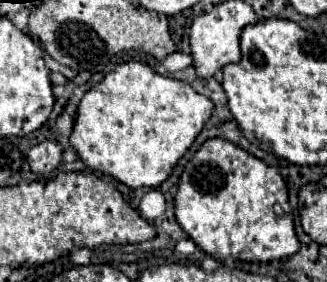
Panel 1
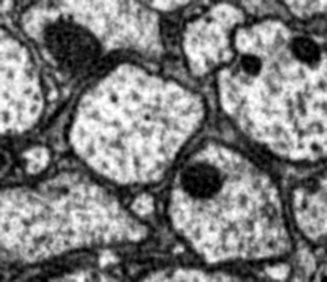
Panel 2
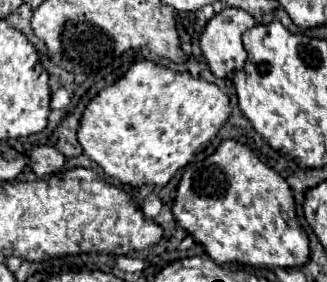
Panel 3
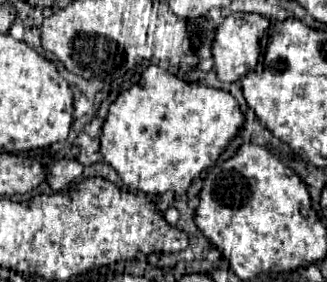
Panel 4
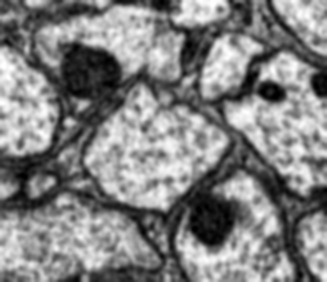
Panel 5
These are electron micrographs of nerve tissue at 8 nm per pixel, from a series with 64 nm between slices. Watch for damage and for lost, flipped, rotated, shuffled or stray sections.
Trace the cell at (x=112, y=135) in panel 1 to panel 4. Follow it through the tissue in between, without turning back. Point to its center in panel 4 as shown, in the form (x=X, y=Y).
(x=159, y=137)

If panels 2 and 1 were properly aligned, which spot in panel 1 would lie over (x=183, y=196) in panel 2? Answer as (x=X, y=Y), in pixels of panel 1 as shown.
(x=193, y=197)

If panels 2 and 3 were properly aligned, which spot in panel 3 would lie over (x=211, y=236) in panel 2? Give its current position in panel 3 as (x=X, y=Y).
(x=218, y=229)

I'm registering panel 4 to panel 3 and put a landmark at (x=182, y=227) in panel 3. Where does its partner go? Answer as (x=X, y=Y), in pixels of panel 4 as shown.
(x=203, y=236)

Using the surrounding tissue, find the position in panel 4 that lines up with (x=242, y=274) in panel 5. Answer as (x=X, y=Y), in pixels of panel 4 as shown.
(x=276, y=239)

